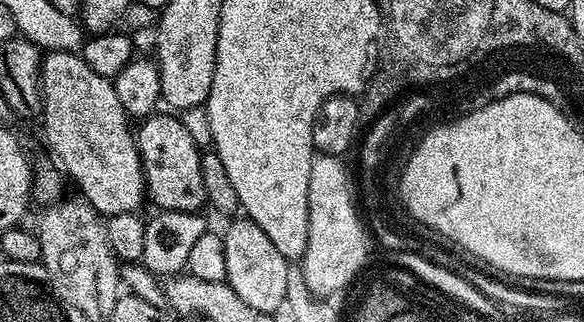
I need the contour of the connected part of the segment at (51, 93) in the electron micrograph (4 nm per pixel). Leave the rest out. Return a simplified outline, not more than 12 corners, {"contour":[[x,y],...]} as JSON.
{"contour":[[77,53],[41,59],[45,141],[108,219],[146,204],[131,118]]}

